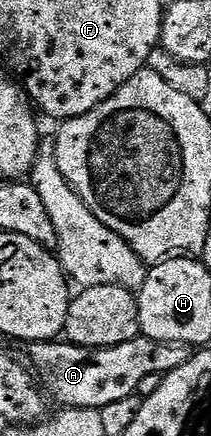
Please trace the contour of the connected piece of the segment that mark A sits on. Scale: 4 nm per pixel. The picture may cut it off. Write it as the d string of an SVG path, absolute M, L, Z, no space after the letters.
M143 335L110 348L79 348L68 342L37 342L30 348L32 371L50 397L53 395L65 408L98 410L134 395L139 382L150 374L163 377L171 370L179 370L191 355L190 345L155 342Z

